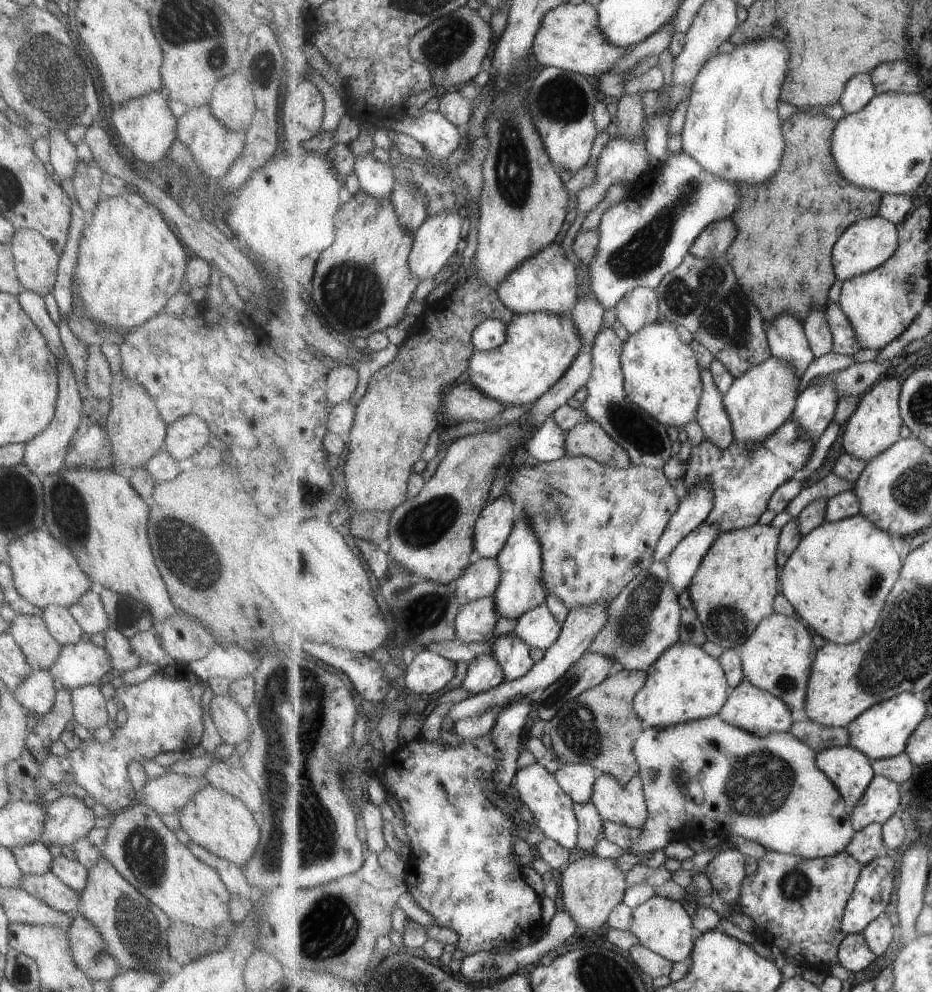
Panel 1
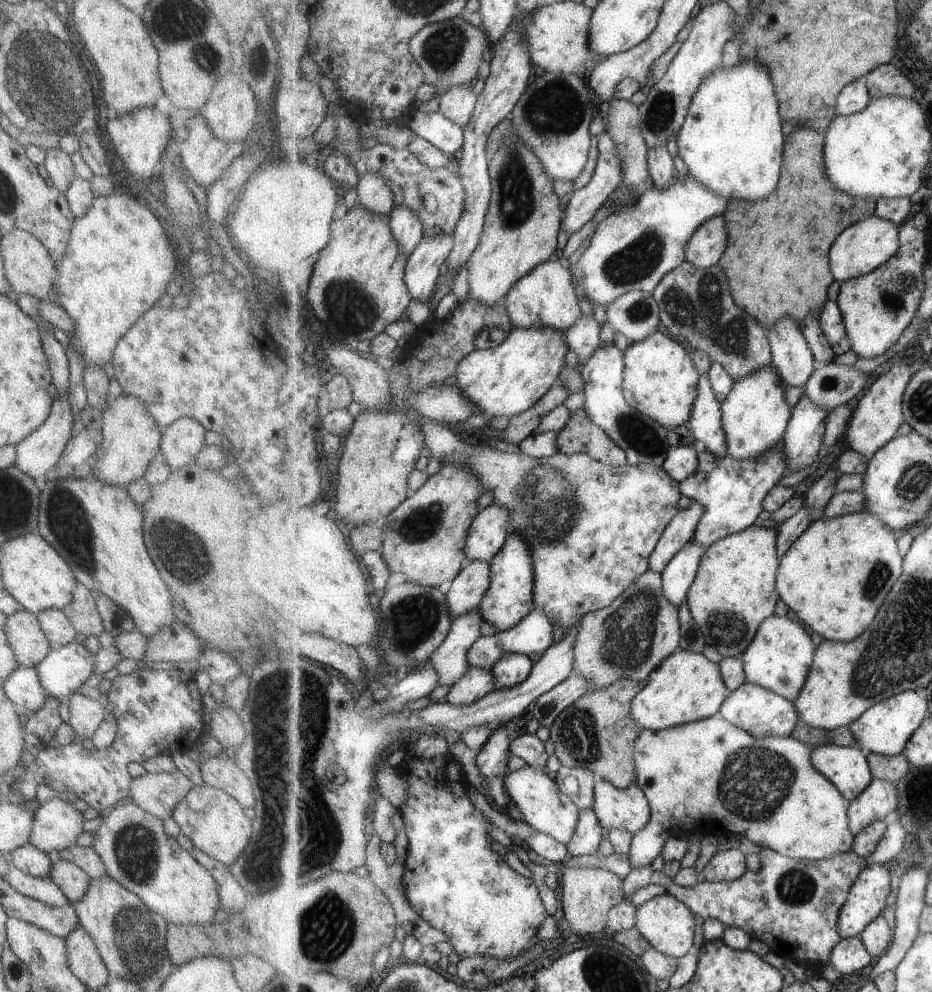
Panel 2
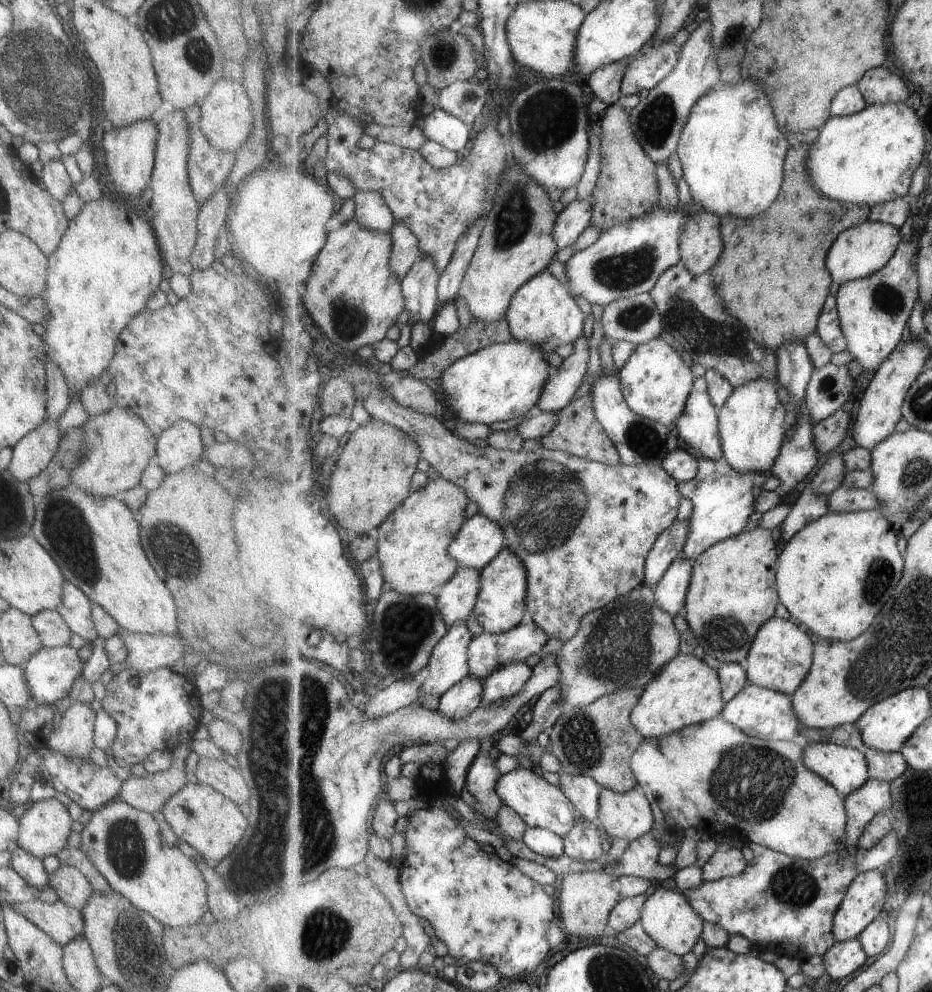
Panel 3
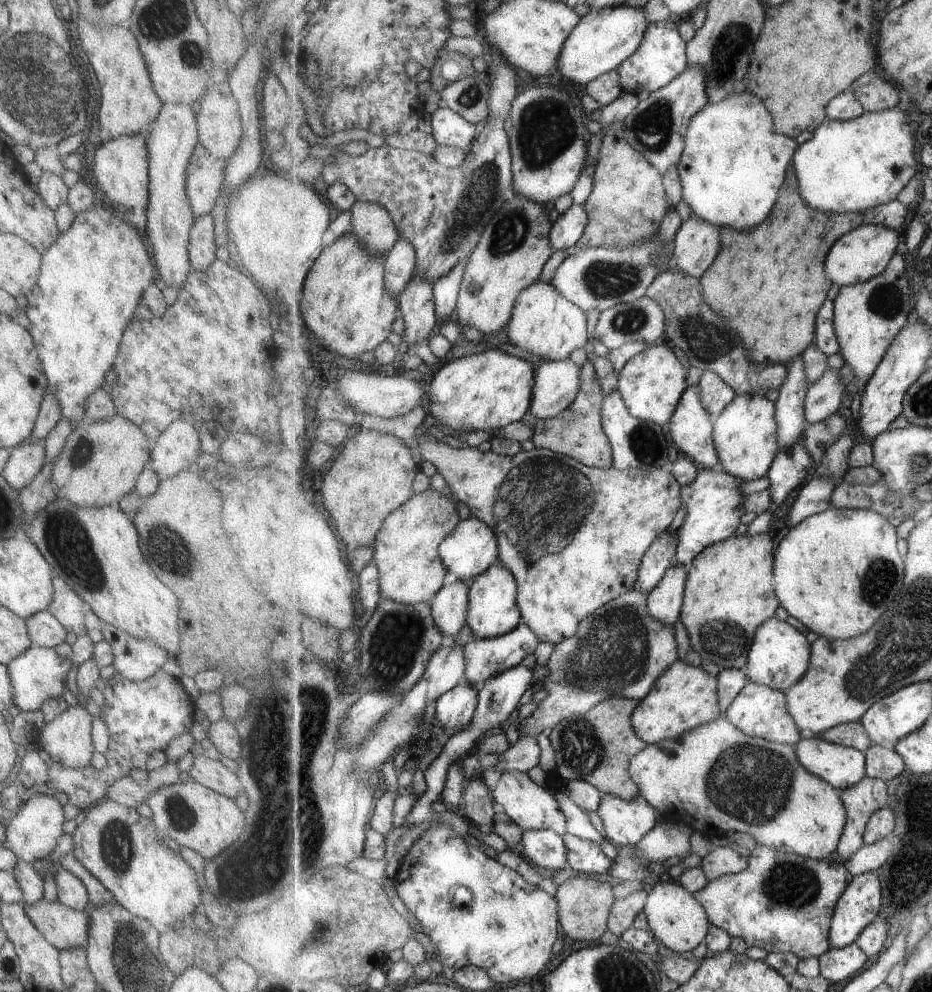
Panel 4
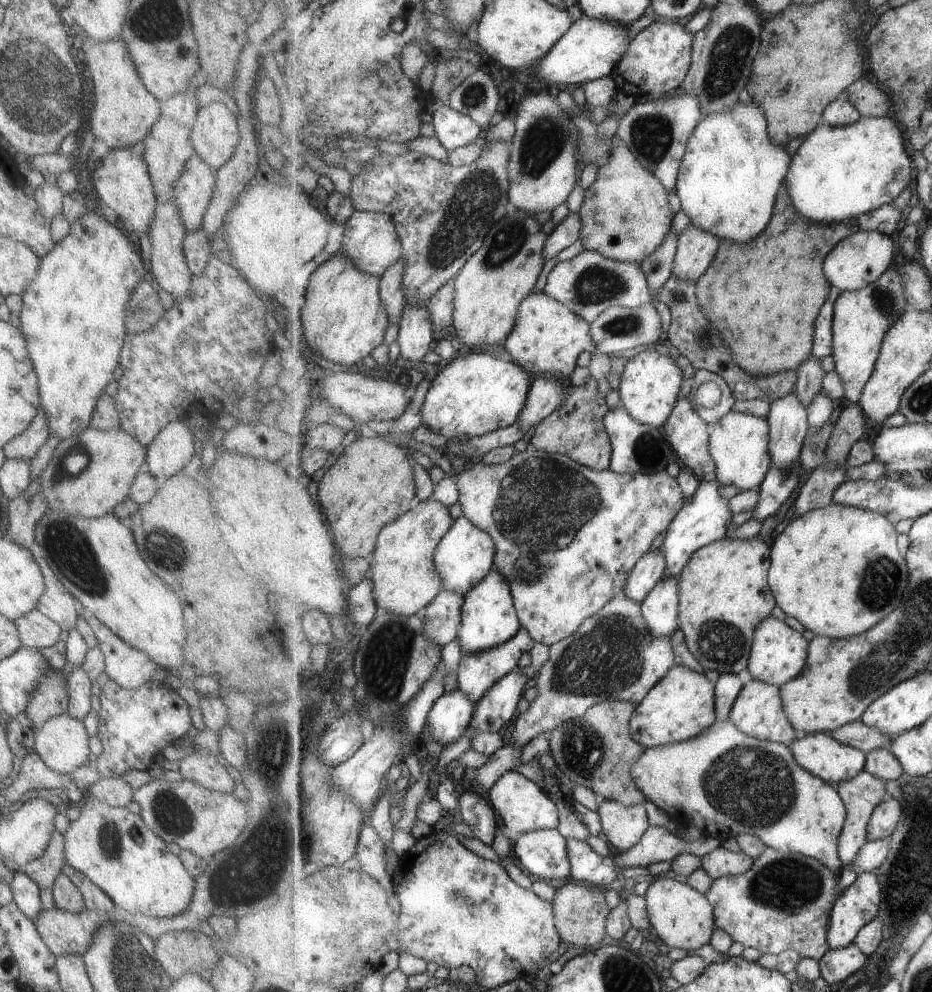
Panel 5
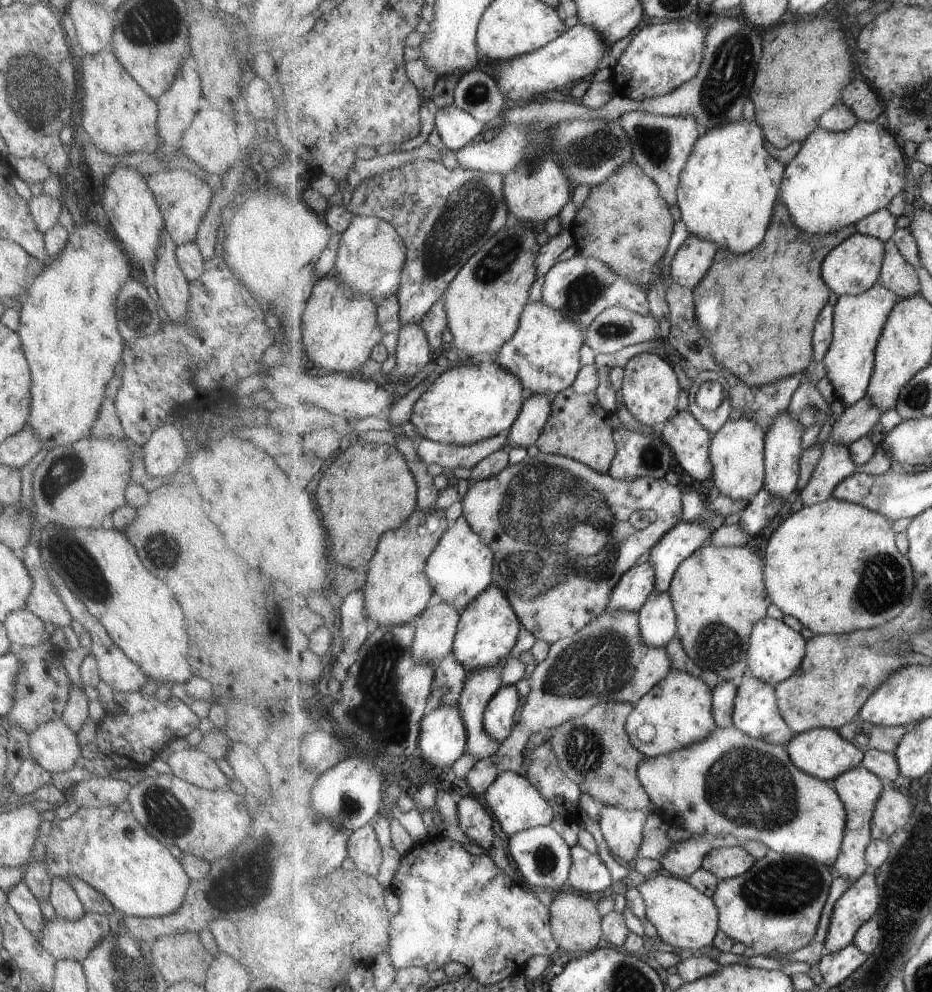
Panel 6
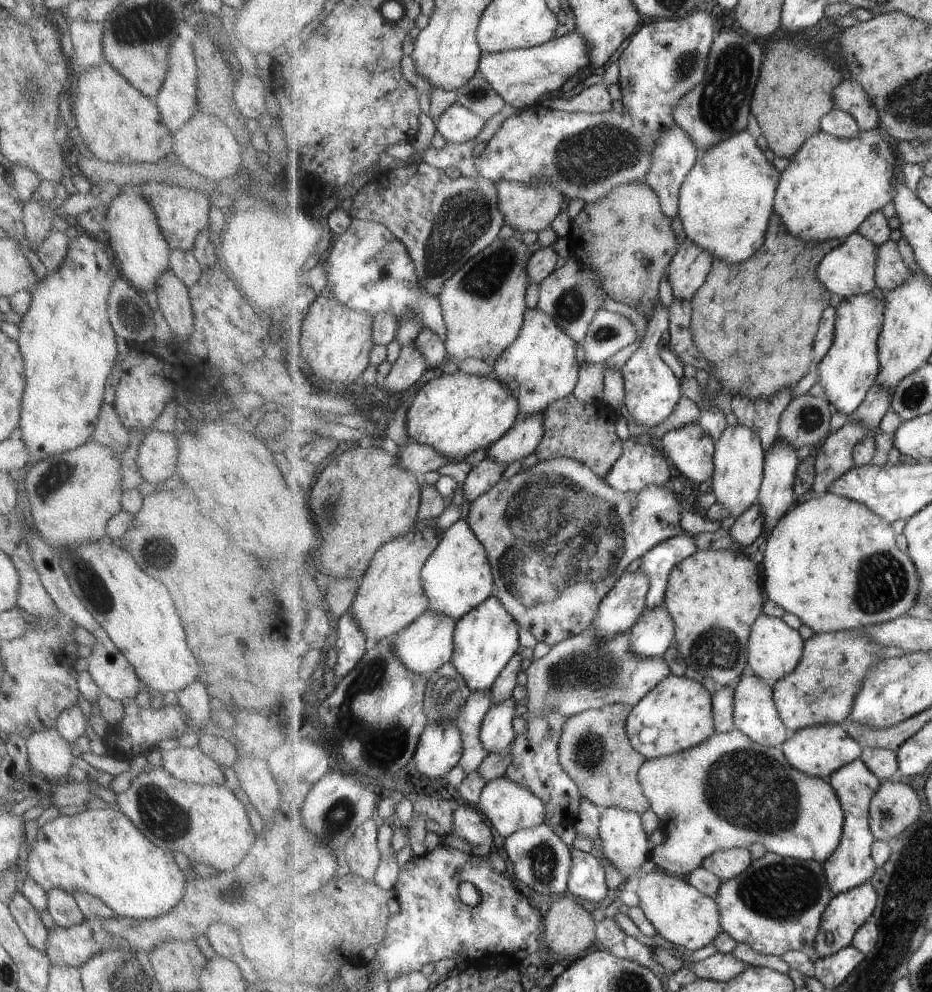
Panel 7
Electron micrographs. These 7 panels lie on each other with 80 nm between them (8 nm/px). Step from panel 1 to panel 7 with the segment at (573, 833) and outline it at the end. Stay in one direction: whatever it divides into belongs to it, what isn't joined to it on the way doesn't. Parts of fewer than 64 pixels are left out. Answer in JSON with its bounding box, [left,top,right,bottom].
[477,775,546,838]

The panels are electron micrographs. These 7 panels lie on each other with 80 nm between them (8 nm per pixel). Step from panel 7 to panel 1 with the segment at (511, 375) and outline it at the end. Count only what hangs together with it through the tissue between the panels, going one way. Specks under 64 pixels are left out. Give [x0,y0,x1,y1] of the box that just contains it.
[498,244,580,316]

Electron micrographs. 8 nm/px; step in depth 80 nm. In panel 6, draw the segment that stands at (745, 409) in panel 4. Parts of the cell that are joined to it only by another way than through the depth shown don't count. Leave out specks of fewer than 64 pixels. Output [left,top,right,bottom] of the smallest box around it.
[710,417,766,500]

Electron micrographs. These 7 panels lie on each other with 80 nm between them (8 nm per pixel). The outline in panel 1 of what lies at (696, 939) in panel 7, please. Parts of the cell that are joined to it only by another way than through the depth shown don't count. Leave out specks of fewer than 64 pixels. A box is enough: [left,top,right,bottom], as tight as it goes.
[631,896,695,963]

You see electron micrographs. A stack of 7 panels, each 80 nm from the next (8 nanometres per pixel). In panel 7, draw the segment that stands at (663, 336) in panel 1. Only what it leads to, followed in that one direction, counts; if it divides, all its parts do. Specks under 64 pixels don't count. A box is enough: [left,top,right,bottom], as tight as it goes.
[622,300,684,428]

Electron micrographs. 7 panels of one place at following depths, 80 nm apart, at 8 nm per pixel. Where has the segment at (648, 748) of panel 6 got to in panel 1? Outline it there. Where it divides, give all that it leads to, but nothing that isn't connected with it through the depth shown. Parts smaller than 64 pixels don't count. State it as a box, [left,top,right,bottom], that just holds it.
[634,641,731,728]

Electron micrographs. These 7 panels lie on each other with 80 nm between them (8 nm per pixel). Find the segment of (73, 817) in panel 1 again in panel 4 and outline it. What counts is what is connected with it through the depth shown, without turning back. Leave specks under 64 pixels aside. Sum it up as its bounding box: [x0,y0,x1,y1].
[4,795,65,863]

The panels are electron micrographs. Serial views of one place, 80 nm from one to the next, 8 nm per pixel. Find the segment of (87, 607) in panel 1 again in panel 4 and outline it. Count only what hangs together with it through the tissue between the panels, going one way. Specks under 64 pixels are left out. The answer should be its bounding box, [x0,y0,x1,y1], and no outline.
[45,578,86,636]

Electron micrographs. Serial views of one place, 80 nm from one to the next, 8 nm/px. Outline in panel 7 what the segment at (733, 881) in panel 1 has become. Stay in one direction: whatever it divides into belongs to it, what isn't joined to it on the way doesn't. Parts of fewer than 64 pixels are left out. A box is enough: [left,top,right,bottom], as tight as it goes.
[701,847,753,881]

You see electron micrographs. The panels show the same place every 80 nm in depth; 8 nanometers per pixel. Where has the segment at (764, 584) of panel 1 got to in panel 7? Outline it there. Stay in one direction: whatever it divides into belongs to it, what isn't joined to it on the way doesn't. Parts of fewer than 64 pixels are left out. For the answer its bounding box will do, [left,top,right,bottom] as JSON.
[664,550,764,687]

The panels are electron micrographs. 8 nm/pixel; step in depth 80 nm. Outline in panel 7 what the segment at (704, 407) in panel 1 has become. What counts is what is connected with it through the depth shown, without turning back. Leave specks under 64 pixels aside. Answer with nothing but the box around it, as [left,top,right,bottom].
[657,421,716,485]

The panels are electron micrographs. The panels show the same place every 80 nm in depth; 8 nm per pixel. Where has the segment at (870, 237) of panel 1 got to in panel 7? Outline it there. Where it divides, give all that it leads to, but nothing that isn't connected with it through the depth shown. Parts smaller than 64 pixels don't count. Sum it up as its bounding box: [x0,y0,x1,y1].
[819,230,880,298]

